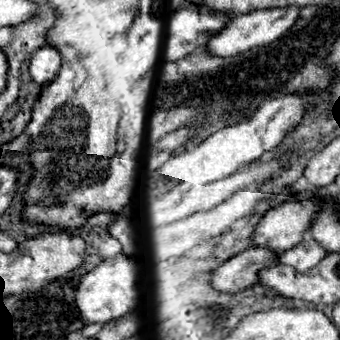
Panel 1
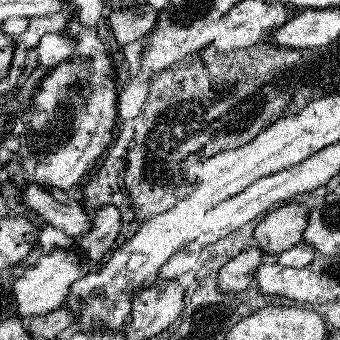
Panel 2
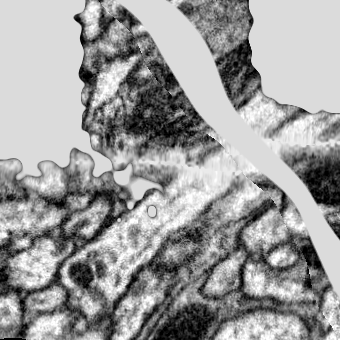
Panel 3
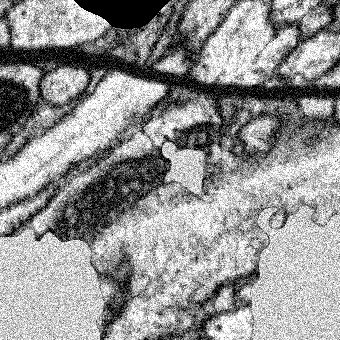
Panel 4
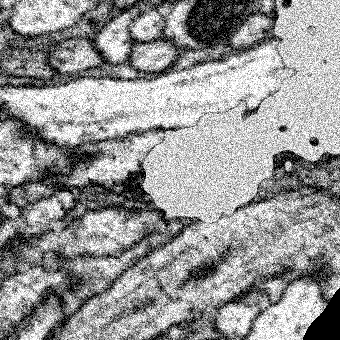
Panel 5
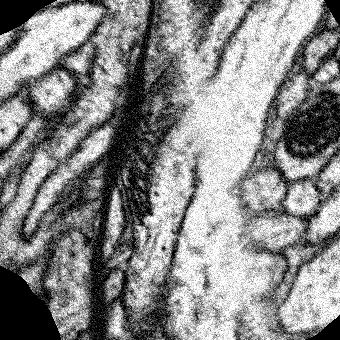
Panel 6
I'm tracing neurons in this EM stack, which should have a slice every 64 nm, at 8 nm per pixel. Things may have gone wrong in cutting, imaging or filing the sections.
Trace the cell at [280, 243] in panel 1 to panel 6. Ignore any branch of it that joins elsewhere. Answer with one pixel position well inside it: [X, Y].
[266, 187]

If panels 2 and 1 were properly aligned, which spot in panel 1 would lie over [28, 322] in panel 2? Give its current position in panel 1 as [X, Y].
[88, 337]

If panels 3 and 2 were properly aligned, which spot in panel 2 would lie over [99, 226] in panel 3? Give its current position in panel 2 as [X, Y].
[99, 252]

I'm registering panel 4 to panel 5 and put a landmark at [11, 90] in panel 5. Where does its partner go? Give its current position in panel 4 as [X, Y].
[184, 25]

